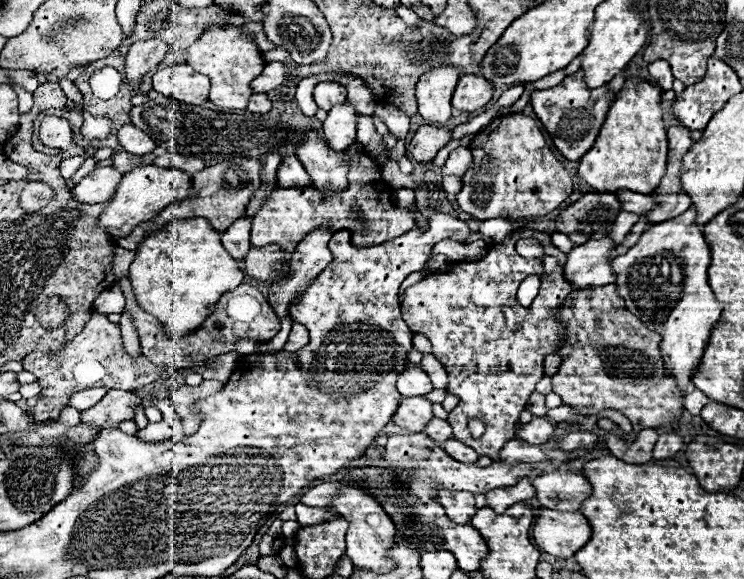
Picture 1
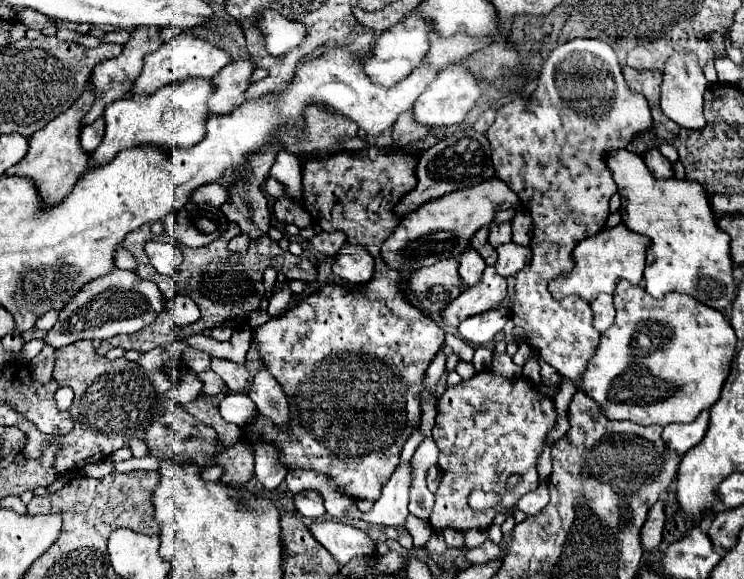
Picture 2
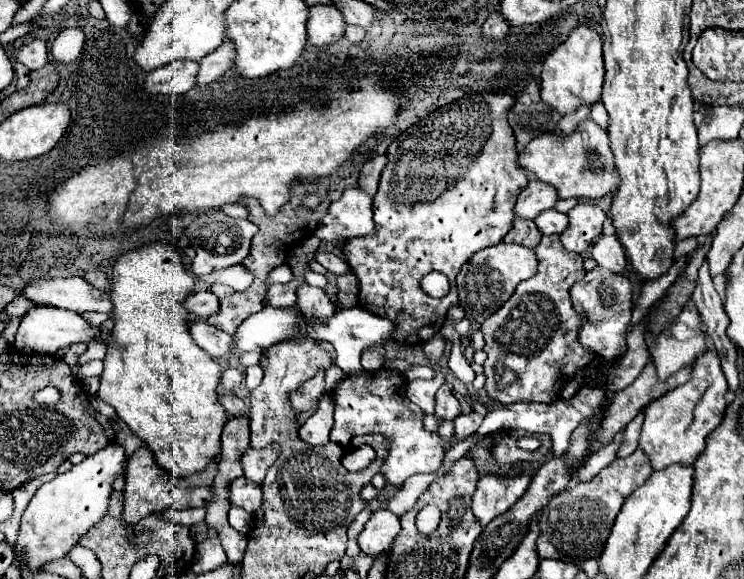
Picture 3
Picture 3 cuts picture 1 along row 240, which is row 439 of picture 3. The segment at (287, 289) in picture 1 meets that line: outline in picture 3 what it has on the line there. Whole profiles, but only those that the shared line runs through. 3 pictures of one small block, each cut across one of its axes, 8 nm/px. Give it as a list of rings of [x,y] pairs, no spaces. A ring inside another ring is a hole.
[[[324,394],[324,398],[318,402],[318,410],[312,416],[308,416],[308,420],[300,426],[298,434],[310,446],[320,446],[328,444],[330,428],[332,428],[332,398]]]

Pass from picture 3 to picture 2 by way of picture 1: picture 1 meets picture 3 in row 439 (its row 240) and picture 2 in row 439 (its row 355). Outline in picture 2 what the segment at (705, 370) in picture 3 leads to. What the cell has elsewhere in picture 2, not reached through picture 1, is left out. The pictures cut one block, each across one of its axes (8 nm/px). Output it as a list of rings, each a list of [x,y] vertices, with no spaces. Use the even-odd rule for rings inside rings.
[[[704,410],[704,414],[700,414],[700,418],[696,418],[696,422],[668,424],[668,426],[664,426],[662,442],[668,450],[672,450],[676,454],[684,454],[692,446],[702,442],[704,434],[708,430],[708,422],[710,422],[710,414]]]

